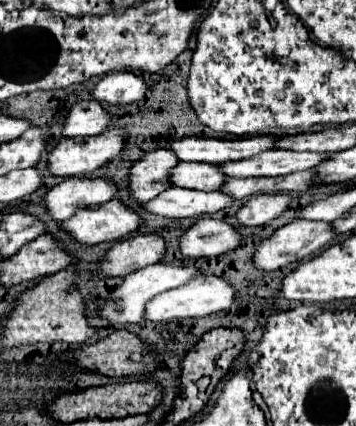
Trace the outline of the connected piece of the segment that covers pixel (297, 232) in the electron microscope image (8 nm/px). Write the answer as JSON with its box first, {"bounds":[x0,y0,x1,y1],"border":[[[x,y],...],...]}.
{"bounds":[254,219,336,271],"border":[[[296,219],[296,221],[280,227],[270,239],[266,239],[266,241],[260,243],[260,247],[254,253],[254,267],[264,269],[264,271],[282,269],[288,263],[302,261],[304,257],[314,255],[316,251],[320,251],[322,247],[326,247],[334,239],[336,239],[336,231],[334,231],[332,223],[326,223],[326,221],[310,221],[310,219]]]}

